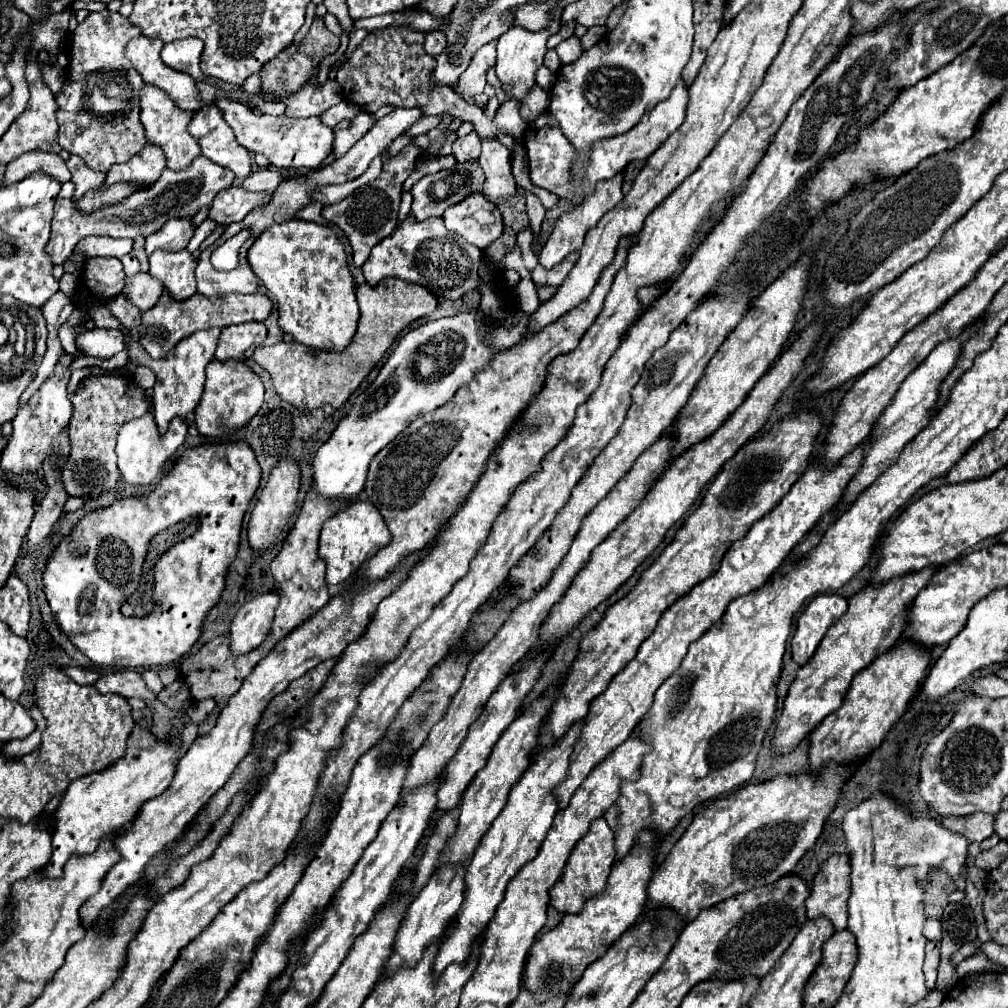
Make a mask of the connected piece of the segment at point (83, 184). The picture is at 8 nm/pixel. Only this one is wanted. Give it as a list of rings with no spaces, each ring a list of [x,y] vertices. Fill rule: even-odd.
[[[72,154],[72,156],[68,158],[68,162],[66,162],[66,164],[68,164],[70,172],[72,172],[72,182],[76,184],[74,200],[80,200],[88,190],[98,190],[98,188],[104,184],[106,174],[104,174],[104,172],[96,172],[96,170],[92,170],[92,168],[88,168],[88,166],[86,166],[86,162],[84,162],[80,156]]]

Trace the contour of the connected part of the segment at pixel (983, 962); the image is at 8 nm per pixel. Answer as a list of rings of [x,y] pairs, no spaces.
[[[983,952],[973,955],[972,958],[966,958],[956,966],[956,976],[958,980],[970,974],[980,974],[980,972],[1003,972],[1004,968],[997,964],[988,964],[988,958]]]

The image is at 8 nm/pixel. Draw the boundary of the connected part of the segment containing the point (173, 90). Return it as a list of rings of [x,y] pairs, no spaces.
[[[138,36],[126,44],[124,54],[140,72],[144,82],[162,88],[184,110],[200,110],[202,102],[196,92],[196,80],[192,80],[192,76],[184,76],[184,72],[168,68],[160,58],[162,46],[162,40]]]

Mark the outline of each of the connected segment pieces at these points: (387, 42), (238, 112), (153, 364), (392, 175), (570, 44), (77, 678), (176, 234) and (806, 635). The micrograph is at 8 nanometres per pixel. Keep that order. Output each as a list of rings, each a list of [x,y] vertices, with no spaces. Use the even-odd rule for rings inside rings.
[[[392,26],[392,28],[370,32],[360,42],[360,46],[352,52],[352,56],[338,68],[336,82],[342,88],[342,96],[346,100],[362,106],[362,110],[366,110],[366,112],[376,112],[382,106],[394,106],[394,108],[414,108],[414,106],[420,106],[420,108],[426,108],[428,114],[440,114],[440,112],[454,114],[454,116],[462,118],[464,122],[470,122],[480,136],[496,136],[498,132],[504,132],[504,134],[510,134],[510,136],[518,138],[520,132],[526,130],[526,122],[522,122],[522,118],[518,114],[518,106],[520,106],[518,100],[510,99],[508,102],[504,102],[498,108],[496,118],[490,122],[482,114],[482,108],[480,106],[470,104],[464,98],[456,96],[450,86],[446,86],[446,84],[432,84],[430,76],[432,76],[432,70],[434,68],[436,68],[436,60],[432,56],[428,56],[426,50],[424,50],[424,32],[414,32],[414,30],[408,30],[404,26]]]
[[[218,100],[216,106],[222,110],[224,120],[234,130],[238,142],[254,154],[264,154],[268,162],[280,170],[316,170],[332,154],[334,130],[326,126],[318,116],[256,116],[248,106],[232,100]]]
[[[220,328],[200,330],[200,332],[180,340],[160,360],[153,360],[140,342],[131,337],[128,361],[134,361],[138,365],[149,366],[156,374],[156,384],[152,388],[152,408],[154,408],[154,416],[156,416],[156,424],[158,424],[158,432],[160,434],[164,434],[168,430],[168,424],[170,424],[170,420],[174,416],[186,418],[198,406],[198,400],[202,396],[202,386],[204,386],[204,368],[206,368],[208,362],[214,360],[214,350],[216,350],[218,336],[220,336]]]
[[[410,144],[410,146],[402,148],[394,158],[388,158],[384,162],[382,174],[374,182],[358,188],[356,192],[352,192],[350,196],[346,196],[340,202],[322,208],[322,216],[328,222],[332,222],[338,228],[342,228],[344,234],[346,234],[346,238],[350,240],[352,250],[354,250],[354,266],[362,266],[364,260],[370,256],[370,250],[380,240],[384,240],[388,234],[394,232],[394,228],[398,224],[398,206],[400,206],[402,184],[410,176],[410,172],[416,166],[416,160],[422,154],[424,154],[424,148],[420,148],[416,144]]]
[[[572,36],[572,38],[564,40],[564,42],[562,42],[562,44],[556,48],[556,52],[558,52],[558,56],[560,56],[562,64],[568,64],[568,62],[576,60],[576,58],[582,54],[582,46],[580,46],[580,40],[578,40],[576,36]]]
[[[67,667],[63,672],[78,684],[94,684],[100,677],[97,672],[82,667]]]
[[[172,218],[160,230],[146,238],[146,252],[150,254],[156,248],[178,252],[184,250],[194,236],[192,218]]]
[[[820,594],[816,596],[800,614],[798,628],[792,636],[792,658],[800,666],[806,664],[814,650],[818,648],[820,640],[824,638],[826,630],[848,610],[846,598],[838,594]]]

